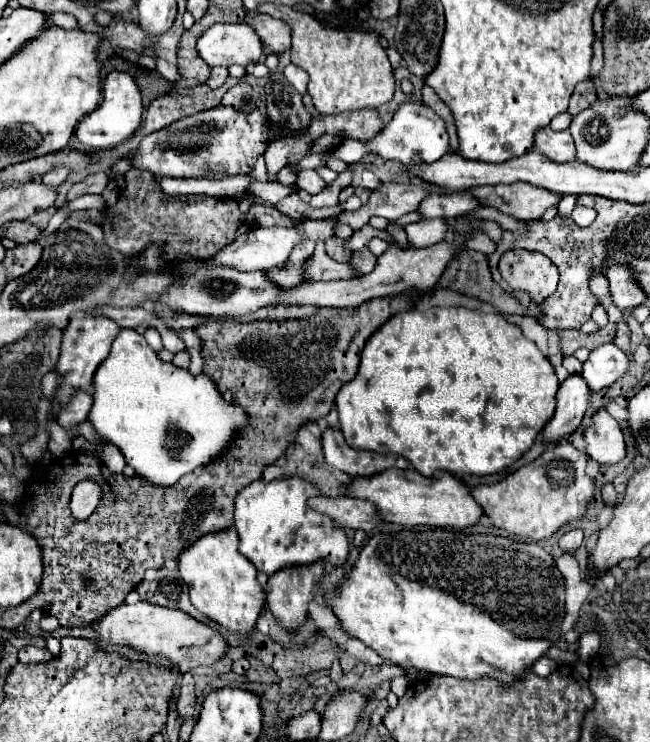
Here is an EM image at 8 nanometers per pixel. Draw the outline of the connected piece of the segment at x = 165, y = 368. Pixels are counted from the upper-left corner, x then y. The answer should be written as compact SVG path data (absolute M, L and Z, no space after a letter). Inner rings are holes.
M120 329L112 343L110 355L100 363L94 377L94 407L88 421L96 427L104 443L120 447L126 463L146 481L154 485L174 485L182 475L204 467L214 455L224 453L234 441L238 429L248 423L248 415L240 405L230 405L222 399L216 383L208 375L190 375L190 371L178 369L172 363L164 363L150 349L146 339L134 329ZM190 429L190 439L178 443L178 433Z

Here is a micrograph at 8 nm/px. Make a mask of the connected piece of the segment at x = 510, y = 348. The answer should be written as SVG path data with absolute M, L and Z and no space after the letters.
M436 307L430 311L418 311L408 309L396 313L390 321L386 321L366 343L362 351L362 361L358 375L340 389L336 395L336 409L340 417L340 431L346 439L346 443L354 449L364 451L376 451L376 453L394 453L402 455L412 463L412 467L430 477L438 469L446 469L454 475L492 475L498 473L512 463L516 463L534 443L536 435L542 431L542 427L552 419L554 407L556 407L556 391L558 391L558 377L554 373L554 367L546 359L546 355L536 347L534 341L526 339L520 331L520 327L508 323L504 315L500 313L484 313L474 311L466 307Z

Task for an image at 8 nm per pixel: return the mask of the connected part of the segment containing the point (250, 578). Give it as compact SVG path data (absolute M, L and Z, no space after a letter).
M232 529L200 537L178 559L180 575L190 589L192 605L238 637L250 637L266 605L266 593L256 581L256 567L238 551L238 535Z

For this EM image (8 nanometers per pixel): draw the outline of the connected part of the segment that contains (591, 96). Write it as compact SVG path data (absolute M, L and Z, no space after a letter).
M586 79L580 85L576 85L576 89L574 89L572 97L570 97L570 109L568 111L572 115L576 115L576 113L588 109L588 105L592 105L592 101L596 101L596 89L594 89L592 81Z

